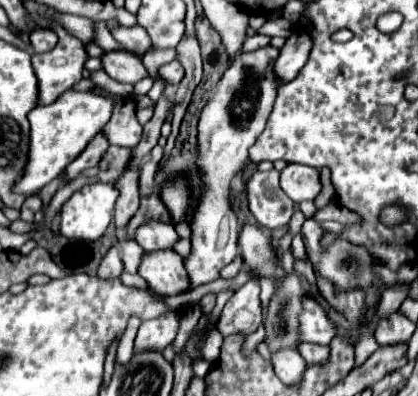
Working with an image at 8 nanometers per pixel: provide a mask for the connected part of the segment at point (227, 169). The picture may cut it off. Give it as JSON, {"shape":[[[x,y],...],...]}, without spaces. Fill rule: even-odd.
{"shape":[[[272,45],[260,47],[250,53],[238,53],[230,63],[228,71],[214,87],[208,105],[202,111],[198,123],[198,169],[204,173],[206,185],[198,207],[192,217],[192,253],[184,259],[190,285],[202,285],[220,277],[220,269],[226,267],[238,255],[238,223],[236,211],[230,201],[230,185],[238,171],[248,161],[248,149],[254,145],[258,135],[264,131],[270,111],[274,107],[280,79],[274,73],[274,61],[278,49]]]}

